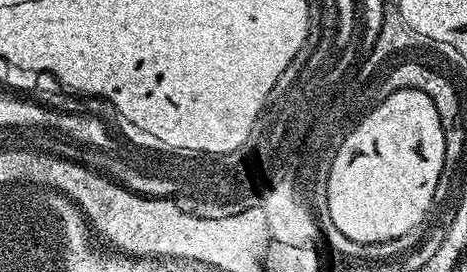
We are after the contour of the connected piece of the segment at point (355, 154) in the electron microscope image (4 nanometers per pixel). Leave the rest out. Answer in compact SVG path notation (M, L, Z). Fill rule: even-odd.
M399 90L397 93L387 97L386 100L379 101L374 108L373 116L366 118L365 124L360 124L357 133L351 134L348 142L343 142L341 156L336 156L331 178L327 178L326 194L323 201L324 206L329 211L329 217L335 226L335 230L339 230L339 234L343 234L355 243L363 244L397 242L401 235L405 236L408 234L409 224L415 223L417 216L426 215L435 198L435 188L439 183L440 171L443 170L445 152L445 129L441 125L439 110L435 110L435 102L431 102L431 98L427 98L427 94L423 94L419 90Z

